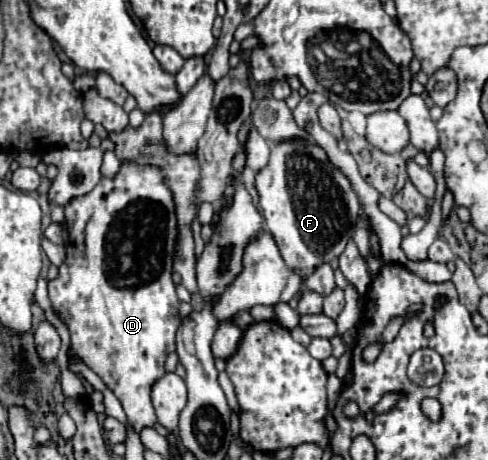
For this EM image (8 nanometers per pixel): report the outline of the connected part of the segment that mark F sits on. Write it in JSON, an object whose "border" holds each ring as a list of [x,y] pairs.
{"border":[[[290,140],[272,146],[270,162],[256,174],[256,190],[266,220],[266,230],[274,236],[288,268],[306,278],[316,266],[338,258],[350,230],[360,214],[360,202],[350,180],[328,160],[326,152],[310,140]]]}

